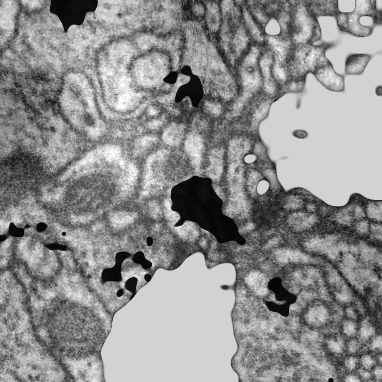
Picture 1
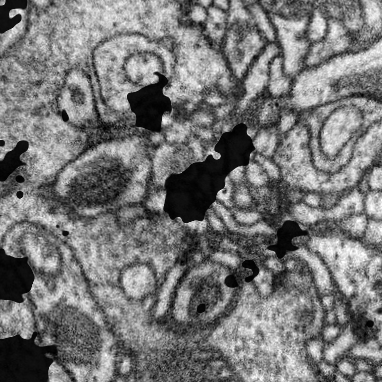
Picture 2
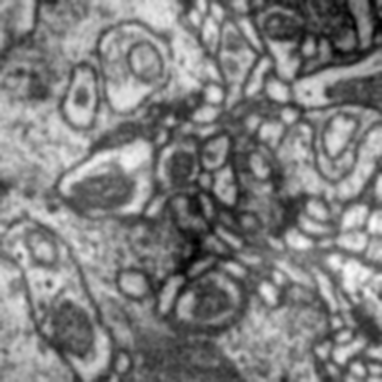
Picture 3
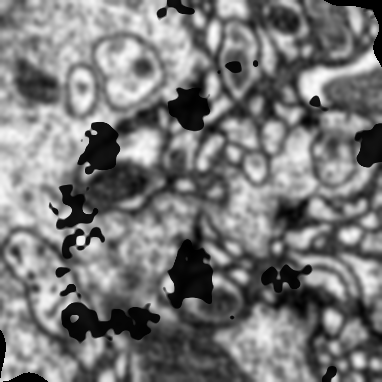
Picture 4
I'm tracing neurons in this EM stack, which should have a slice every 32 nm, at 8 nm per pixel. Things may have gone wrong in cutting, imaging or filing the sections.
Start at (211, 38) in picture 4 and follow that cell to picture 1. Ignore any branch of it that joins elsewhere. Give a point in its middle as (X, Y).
(213, 9)

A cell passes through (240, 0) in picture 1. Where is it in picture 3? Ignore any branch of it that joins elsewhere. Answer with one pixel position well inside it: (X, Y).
(241, 5)

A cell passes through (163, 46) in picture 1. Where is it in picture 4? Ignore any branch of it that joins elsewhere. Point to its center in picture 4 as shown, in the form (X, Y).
(119, 59)

